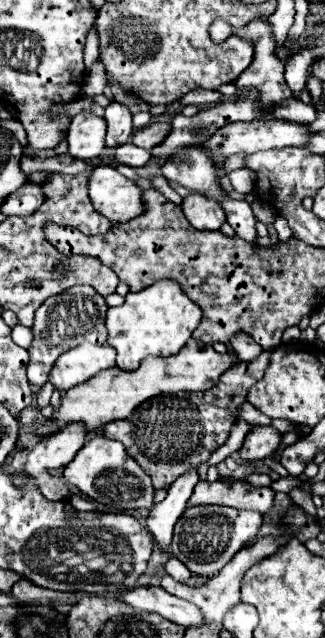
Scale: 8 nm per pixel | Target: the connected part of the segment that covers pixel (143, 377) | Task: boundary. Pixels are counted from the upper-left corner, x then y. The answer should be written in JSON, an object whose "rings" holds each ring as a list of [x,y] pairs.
{"rings":[[[190,338],[188,344],[176,356],[168,356],[168,358],[146,356],[142,360],[140,368],[134,372],[124,372],[120,368],[108,368],[108,370],[92,376],[92,380],[66,390],[66,394],[62,396],[60,408],[54,410],[52,418],[46,422],[36,422],[32,432],[38,438],[46,438],[46,436],[58,434],[72,422],[80,422],[86,428],[86,432],[96,432],[108,422],[128,418],[136,406],[140,406],[142,402],[146,402],[152,396],[160,396],[160,394],[168,396],[168,394],[176,394],[180,390],[188,390],[188,392],[210,390],[212,386],[218,384],[220,376],[226,370],[230,370],[232,366],[236,366],[238,362],[240,360],[234,352],[218,354],[210,344]]]}

